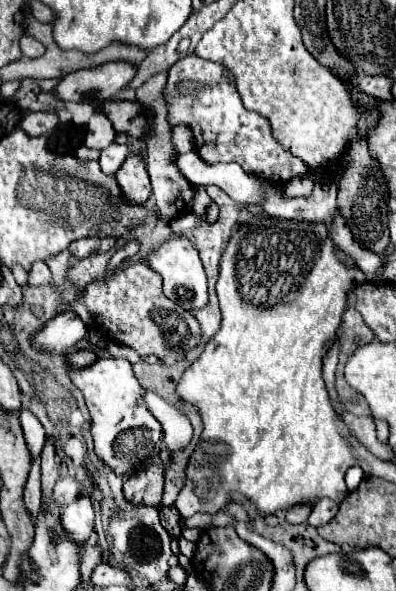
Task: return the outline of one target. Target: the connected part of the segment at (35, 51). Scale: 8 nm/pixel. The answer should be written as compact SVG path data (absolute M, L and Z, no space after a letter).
M23 34L23 38L21 38L21 52L27 58L37 58L37 56L41 56L45 52L45 46L39 40L35 40L33 36Z

